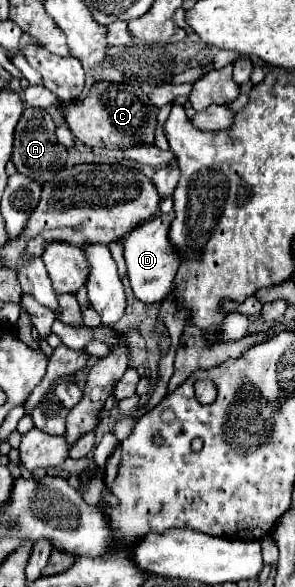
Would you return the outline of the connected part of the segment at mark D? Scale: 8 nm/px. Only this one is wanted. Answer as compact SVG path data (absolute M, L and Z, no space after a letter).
M173 211L157 215L153 221L149 221L149 225L137 225L129 235L121 239L131 289L135 297L143 303L161 303L173 283L173 269L177 269L177 259L173 257L173 247L169 247L167 243L171 221Z

